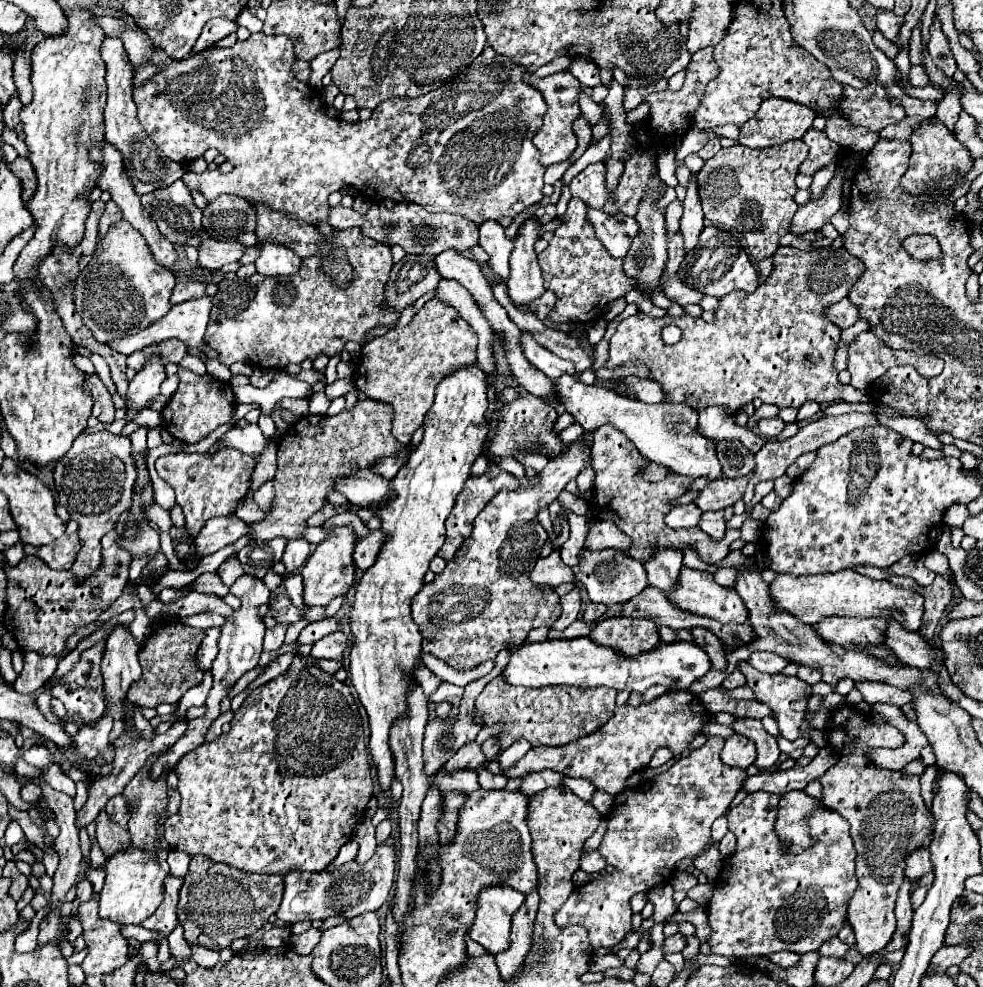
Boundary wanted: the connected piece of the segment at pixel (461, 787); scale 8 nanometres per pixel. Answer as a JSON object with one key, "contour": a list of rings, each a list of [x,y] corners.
{"contour":[[[442,769],[432,777],[432,781],[442,789],[442,791],[454,791],[454,793],[464,793],[470,795],[472,791],[480,789],[478,783],[478,771],[476,769],[464,769],[456,773],[442,773]]]}

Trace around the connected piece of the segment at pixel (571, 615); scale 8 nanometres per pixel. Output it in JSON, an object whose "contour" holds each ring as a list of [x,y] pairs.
{"contour":[[[574,589],[572,593],[564,595],[564,597],[562,597],[562,615],[560,615],[560,619],[552,625],[552,629],[562,631],[562,629],[566,629],[568,625],[572,625],[572,623],[576,621],[576,615],[580,613],[580,605],[582,605],[582,599],[580,599],[580,595],[576,595],[576,589]]]}

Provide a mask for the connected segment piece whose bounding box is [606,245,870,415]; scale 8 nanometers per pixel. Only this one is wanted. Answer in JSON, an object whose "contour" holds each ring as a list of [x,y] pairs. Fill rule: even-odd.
{"contour":[[[790,245],[778,247],[778,249],[776,249],[776,255],[774,255],[774,271],[772,271],[770,279],[768,279],[766,283],[762,283],[754,293],[732,291],[730,295],[726,295],[726,297],[720,301],[720,309],[716,311],[716,319],[714,319],[712,323],[706,323],[704,319],[696,319],[696,317],[690,317],[690,315],[682,315],[682,317],[670,317],[670,315],[666,315],[666,317],[662,317],[662,319],[656,319],[656,317],[650,317],[650,315],[646,315],[646,313],[642,313],[642,311],[638,311],[636,315],[624,319],[624,321],[618,325],[616,333],[612,335],[612,343],[608,343],[606,369],[616,369],[616,367],[624,365],[626,361],[640,361],[640,363],[644,363],[644,365],[650,369],[650,377],[648,377],[648,379],[656,381],[656,383],[662,387],[662,391],[666,393],[666,403],[682,403],[682,405],[688,405],[688,407],[692,407],[692,409],[696,409],[696,411],[702,411],[702,409],[706,409],[706,407],[710,407],[710,405],[724,405],[724,407],[728,409],[726,415],[736,415],[744,403],[750,403],[750,401],[756,399],[756,397],[760,397],[764,403],[774,403],[774,405],[778,405],[778,407],[796,407],[796,409],[798,409],[802,403],[806,403],[808,399],[810,399],[810,401],[816,401],[816,403],[838,403],[838,401],[866,403],[866,401],[870,401],[870,395],[868,395],[866,391],[858,391],[858,389],[852,387],[852,385],[842,385],[842,383],[838,381],[838,371],[832,369],[832,365],[834,365],[834,353],[836,353],[836,347],[838,347],[840,339],[838,339],[838,329],[836,329],[836,325],[832,325],[832,321],[828,321],[828,319],[824,317],[824,309],[828,309],[828,305],[832,305],[832,303],[844,299],[844,297],[850,293],[850,287],[852,287],[852,285],[858,281],[858,277],[862,275],[862,271],[864,271],[864,263],[862,263],[860,259],[852,257],[846,249],[834,251],[834,249],[820,249],[820,247],[816,247],[816,249],[810,249],[810,251],[802,251],[802,249],[796,249],[796,247],[790,247]],[[666,325],[676,325],[676,327],[682,329],[682,339],[680,339],[676,345],[666,345],[666,343],[660,339],[660,331],[662,331],[662,327],[666,327]]]}

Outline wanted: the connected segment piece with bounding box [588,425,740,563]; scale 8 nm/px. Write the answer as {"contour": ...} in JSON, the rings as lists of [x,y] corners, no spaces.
{"contour":[[[602,425],[594,433],[594,445],[590,451],[592,467],[596,471],[596,481],[592,487],[592,497],[590,497],[590,511],[594,521],[612,521],[614,525],[620,527],[622,533],[626,533],[632,541],[630,549],[624,553],[640,563],[646,563],[658,549],[678,549],[684,551],[686,547],[694,549],[698,557],[704,563],[720,563],[728,553],[730,553],[730,543],[740,539],[740,529],[730,529],[726,531],[724,539],[712,541],[708,533],[696,533],[696,531],[676,531],[668,525],[664,525],[664,517],[670,513],[674,507],[674,499],[682,497],[690,485],[692,477],[676,477],[670,475],[664,481],[650,483],[638,477],[638,469],[644,461],[633,443],[620,433],[620,429],[612,425]]]}

